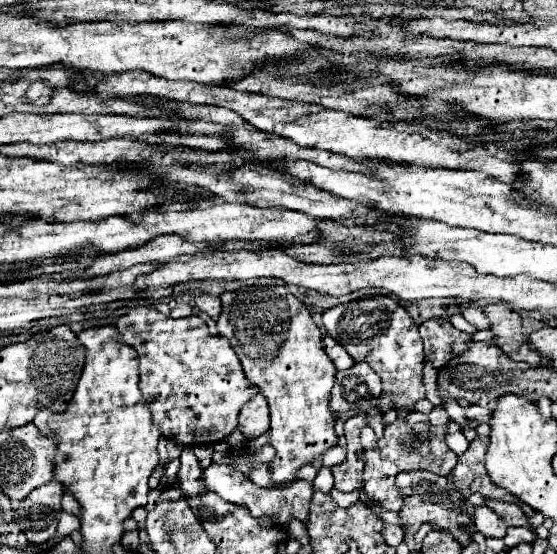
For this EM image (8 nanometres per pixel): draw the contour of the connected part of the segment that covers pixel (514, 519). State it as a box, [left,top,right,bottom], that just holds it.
[487,500,537,536]

